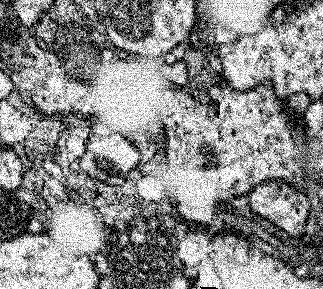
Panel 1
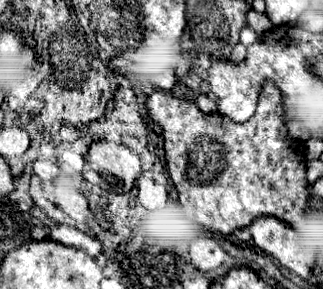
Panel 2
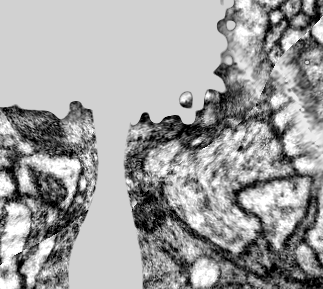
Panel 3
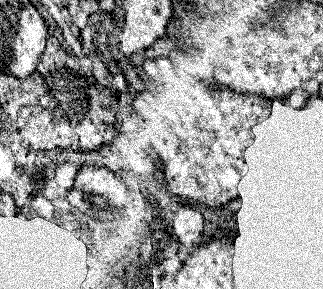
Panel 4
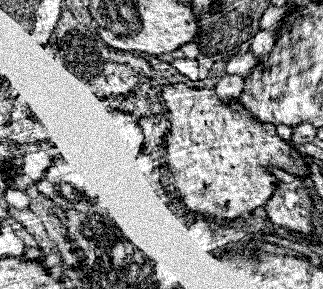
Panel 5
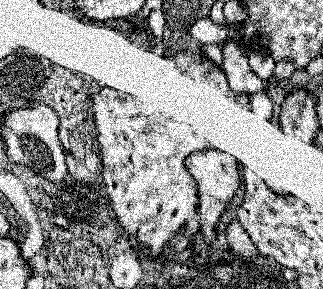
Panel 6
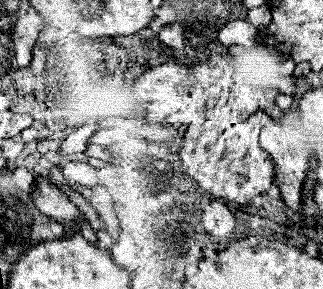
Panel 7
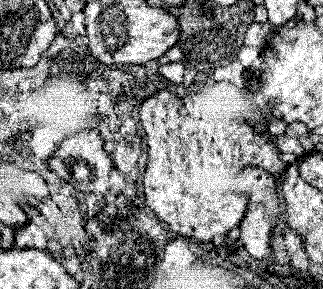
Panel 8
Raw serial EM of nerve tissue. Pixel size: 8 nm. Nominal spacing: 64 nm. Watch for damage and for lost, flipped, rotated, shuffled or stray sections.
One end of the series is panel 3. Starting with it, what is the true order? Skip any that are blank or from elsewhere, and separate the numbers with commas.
3, 6, 7, 8, 5, 4, 1, 2

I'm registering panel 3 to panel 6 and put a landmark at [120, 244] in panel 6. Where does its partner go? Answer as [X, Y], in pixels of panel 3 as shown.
[200, 245]

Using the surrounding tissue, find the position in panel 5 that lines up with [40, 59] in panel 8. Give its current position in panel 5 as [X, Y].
[52, 43]

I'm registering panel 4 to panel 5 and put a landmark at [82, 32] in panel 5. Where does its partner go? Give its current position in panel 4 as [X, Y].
[73, 71]

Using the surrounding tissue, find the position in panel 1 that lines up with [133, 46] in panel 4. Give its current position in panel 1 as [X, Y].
[153, 51]

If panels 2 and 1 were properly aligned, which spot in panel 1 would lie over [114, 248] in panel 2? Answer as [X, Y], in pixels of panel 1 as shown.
[114, 243]

